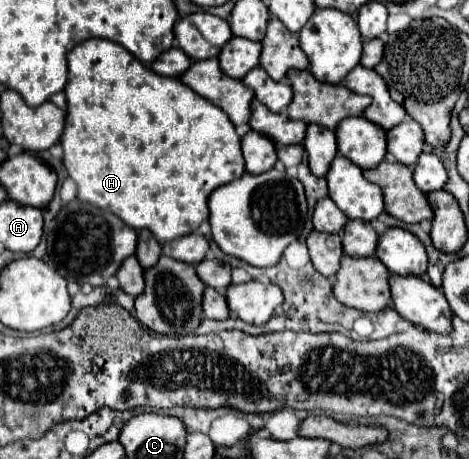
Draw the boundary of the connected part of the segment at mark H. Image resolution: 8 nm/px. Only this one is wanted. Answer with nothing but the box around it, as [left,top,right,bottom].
[60,39,244,243]

